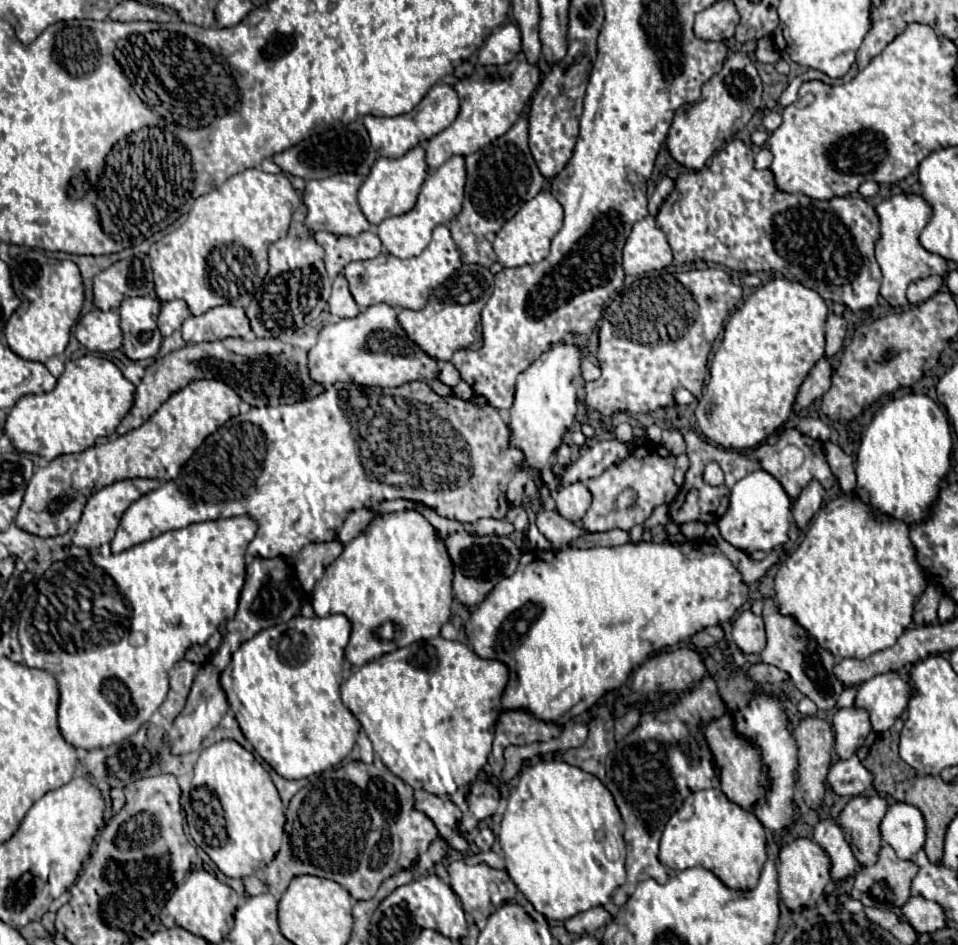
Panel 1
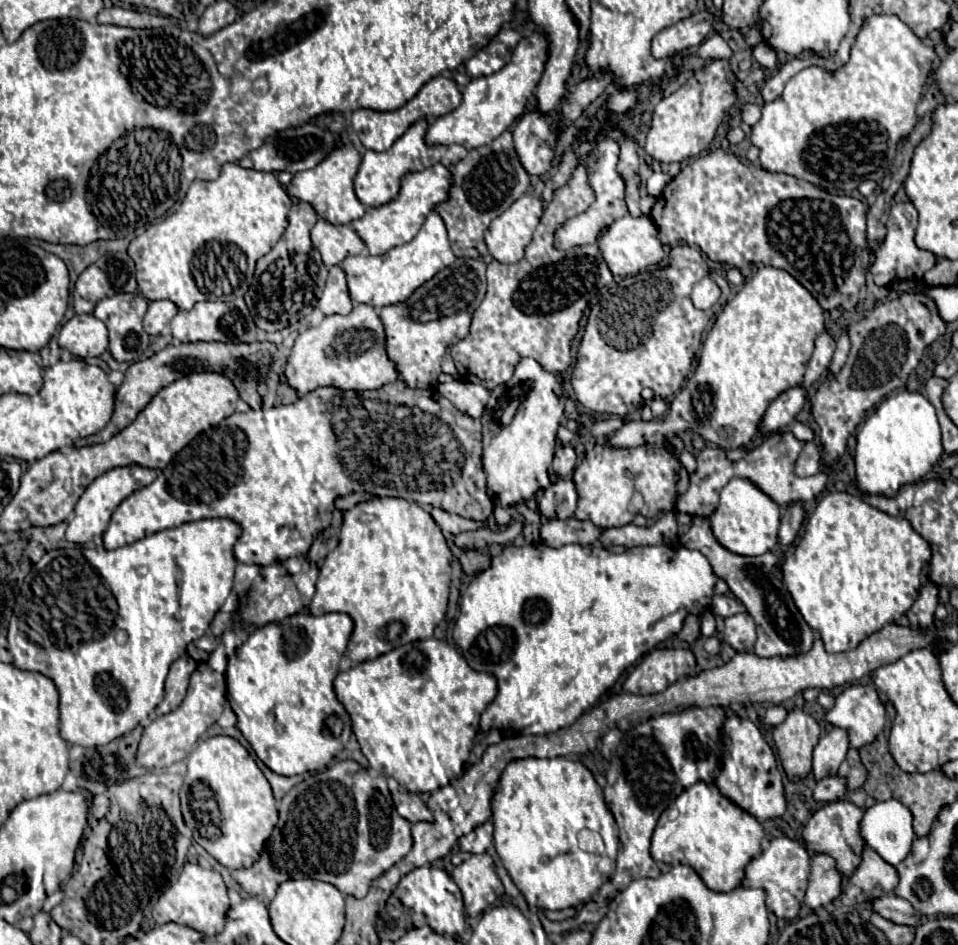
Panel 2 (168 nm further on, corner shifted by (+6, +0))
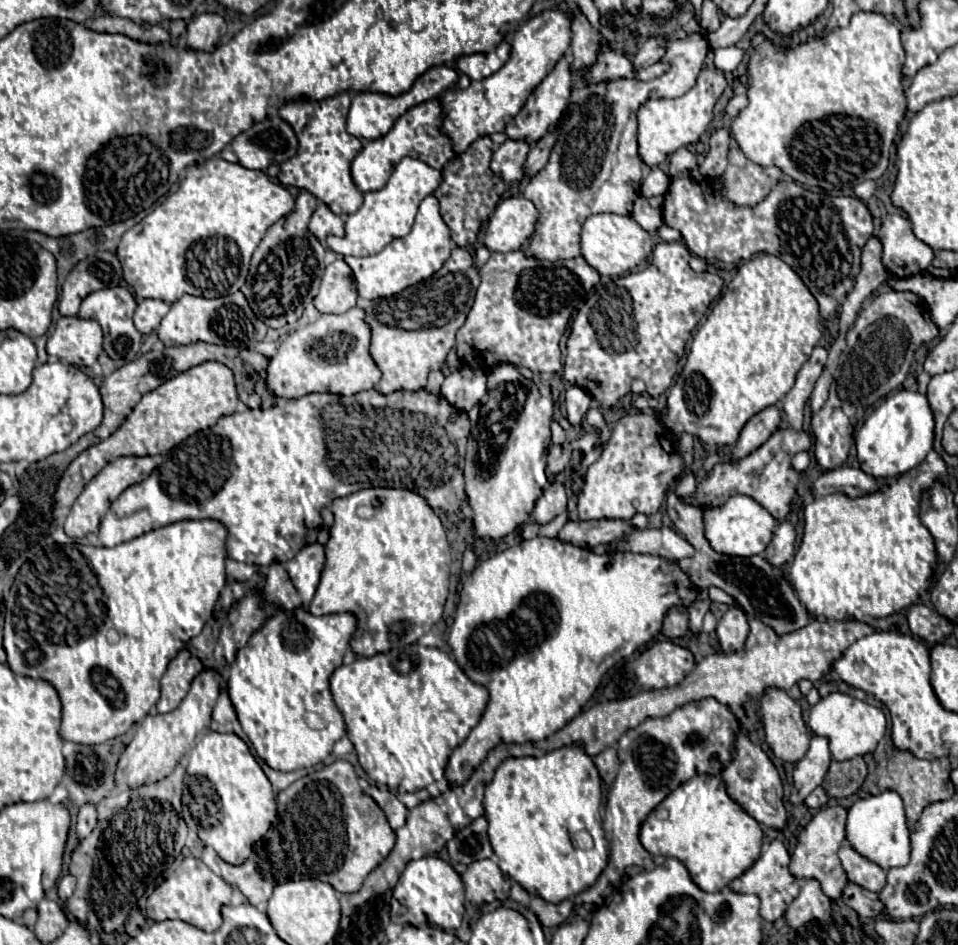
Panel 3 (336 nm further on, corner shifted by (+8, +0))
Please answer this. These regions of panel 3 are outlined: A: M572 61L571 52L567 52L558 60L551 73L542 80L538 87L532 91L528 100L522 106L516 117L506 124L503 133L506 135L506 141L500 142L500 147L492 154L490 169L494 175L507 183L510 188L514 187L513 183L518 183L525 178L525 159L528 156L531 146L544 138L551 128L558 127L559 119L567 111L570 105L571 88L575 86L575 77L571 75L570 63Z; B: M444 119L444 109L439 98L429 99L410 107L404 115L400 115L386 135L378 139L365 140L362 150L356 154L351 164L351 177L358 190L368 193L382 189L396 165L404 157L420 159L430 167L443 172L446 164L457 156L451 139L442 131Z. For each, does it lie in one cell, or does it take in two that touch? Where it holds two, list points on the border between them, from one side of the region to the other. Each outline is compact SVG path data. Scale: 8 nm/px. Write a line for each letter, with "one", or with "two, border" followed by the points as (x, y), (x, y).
A: two, border (507, 138), (524, 139), (530, 146)
B: one

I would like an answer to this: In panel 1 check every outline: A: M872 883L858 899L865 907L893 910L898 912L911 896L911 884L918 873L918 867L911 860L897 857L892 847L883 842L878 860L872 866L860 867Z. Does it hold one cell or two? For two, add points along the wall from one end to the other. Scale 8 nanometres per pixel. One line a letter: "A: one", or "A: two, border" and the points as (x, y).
A: one

